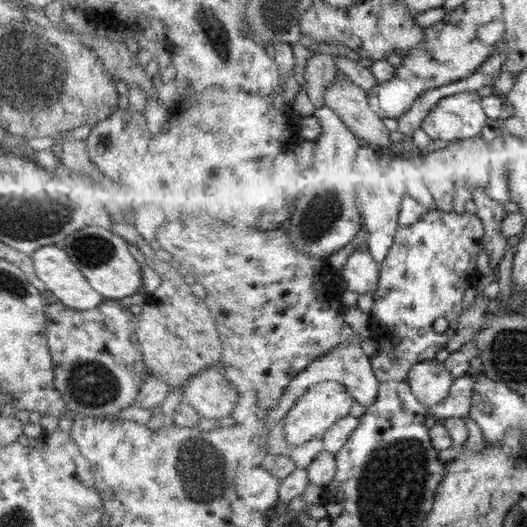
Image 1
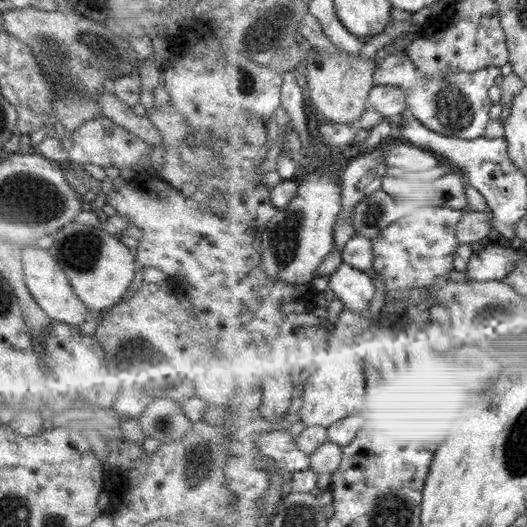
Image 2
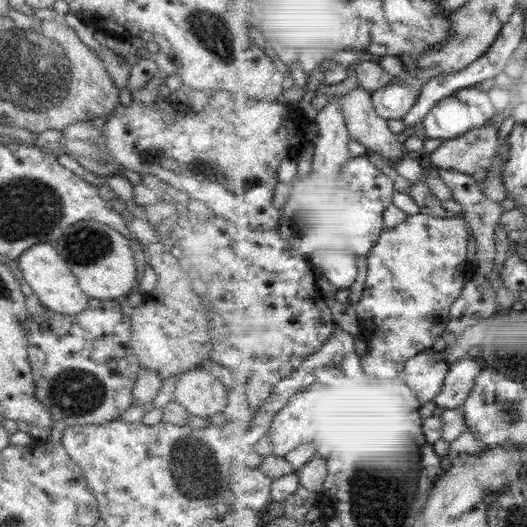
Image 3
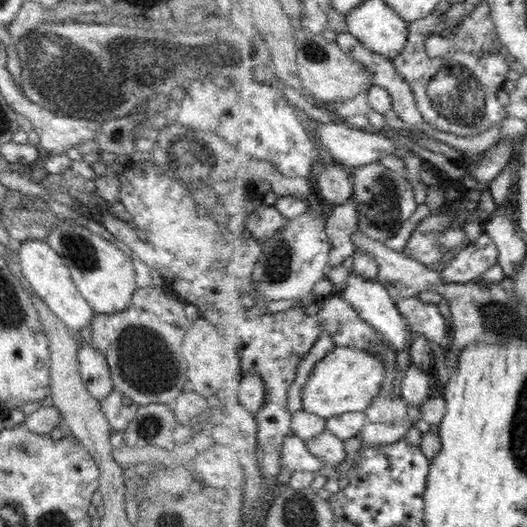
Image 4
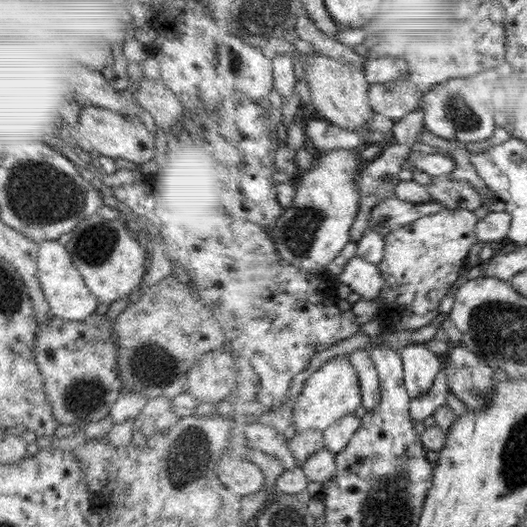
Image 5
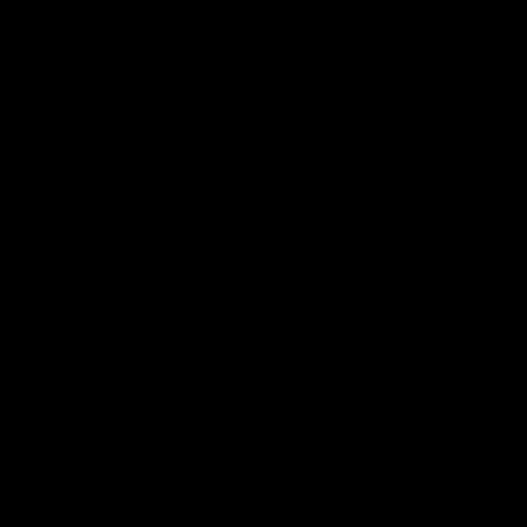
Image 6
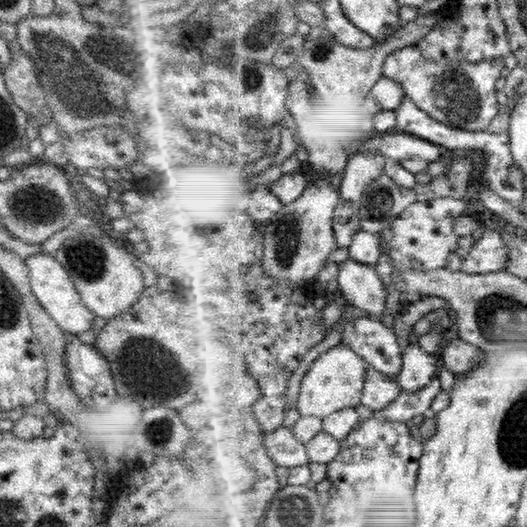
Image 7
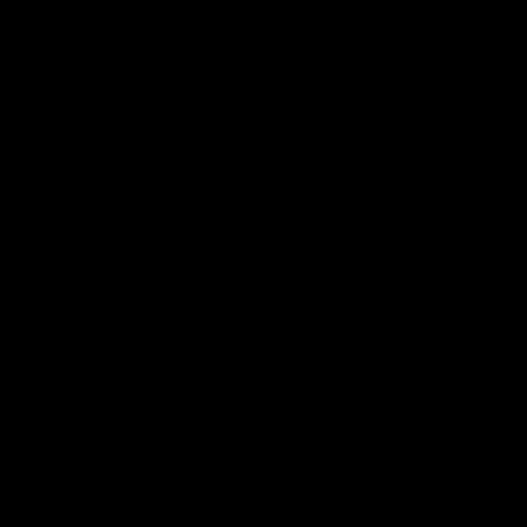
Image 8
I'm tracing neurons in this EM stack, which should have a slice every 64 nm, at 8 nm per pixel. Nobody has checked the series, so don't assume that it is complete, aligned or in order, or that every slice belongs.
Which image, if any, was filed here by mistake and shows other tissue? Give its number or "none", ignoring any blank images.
none

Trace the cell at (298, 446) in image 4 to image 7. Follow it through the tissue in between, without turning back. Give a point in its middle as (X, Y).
(287, 451)

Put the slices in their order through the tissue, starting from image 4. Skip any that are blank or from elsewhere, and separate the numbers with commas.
4, 7, 2, 5, 1, 3

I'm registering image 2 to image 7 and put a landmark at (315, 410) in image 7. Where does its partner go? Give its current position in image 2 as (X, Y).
(322, 415)

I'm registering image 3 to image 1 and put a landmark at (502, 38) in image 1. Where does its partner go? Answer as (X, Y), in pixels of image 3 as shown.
(514, 25)

